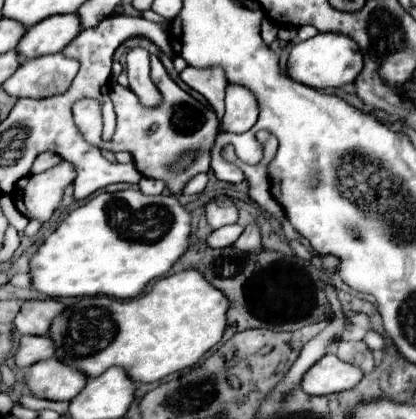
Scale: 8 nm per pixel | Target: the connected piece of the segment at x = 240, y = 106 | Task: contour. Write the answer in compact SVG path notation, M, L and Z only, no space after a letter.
M242 84L226 86L226 114L224 130L226 132L248 132L258 120L260 108L254 92Z

